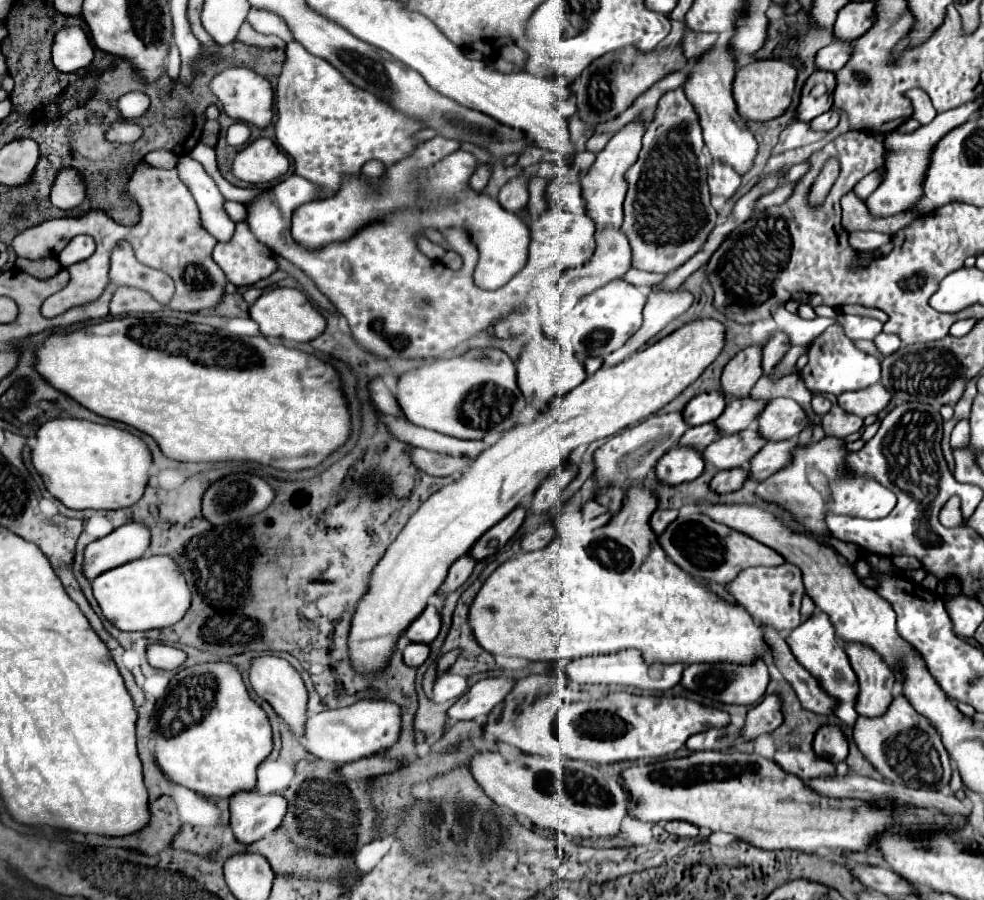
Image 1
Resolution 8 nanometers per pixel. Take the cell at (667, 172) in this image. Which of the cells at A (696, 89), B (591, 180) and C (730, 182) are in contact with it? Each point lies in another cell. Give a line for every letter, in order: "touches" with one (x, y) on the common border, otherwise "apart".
A: touches (699, 121)
B: touches (625, 180)
C: touches (707, 179)

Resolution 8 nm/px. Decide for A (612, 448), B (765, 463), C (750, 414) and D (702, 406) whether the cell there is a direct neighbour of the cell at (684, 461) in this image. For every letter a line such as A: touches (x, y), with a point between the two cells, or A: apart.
A: touches (664, 455)
B: apart
C: apart
D: apart

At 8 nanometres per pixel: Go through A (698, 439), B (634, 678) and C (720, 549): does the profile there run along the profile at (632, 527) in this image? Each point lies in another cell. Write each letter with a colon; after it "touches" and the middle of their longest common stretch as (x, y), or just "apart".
A: apart
B: touches (643, 656)
C: touches (674, 563)

